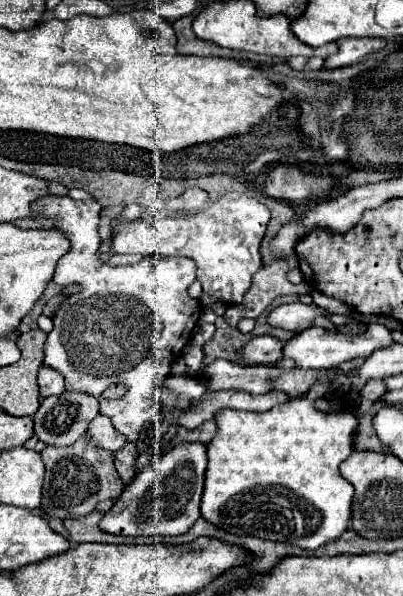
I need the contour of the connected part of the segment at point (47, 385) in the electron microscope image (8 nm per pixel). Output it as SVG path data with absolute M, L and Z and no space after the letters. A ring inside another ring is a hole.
M49 367L39 369L37 383L39 383L39 389L41 389L41 397L61 395L65 391L65 377L59 371L53 371Z

